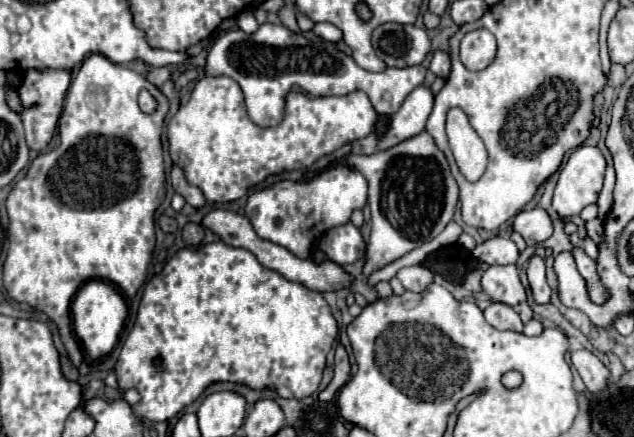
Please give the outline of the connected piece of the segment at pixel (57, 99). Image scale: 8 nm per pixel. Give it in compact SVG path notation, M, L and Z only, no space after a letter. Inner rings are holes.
M29 70L25 74L25 80L19 88L19 96L21 96L21 102L23 106L27 108L25 112L21 112L21 120L23 120L23 126L25 126L25 136L27 136L27 146L31 150L45 150L49 140L53 138L55 134L55 128L57 128L57 120L59 120L59 114L63 110L63 100L65 100L65 92L71 84L71 70Z

